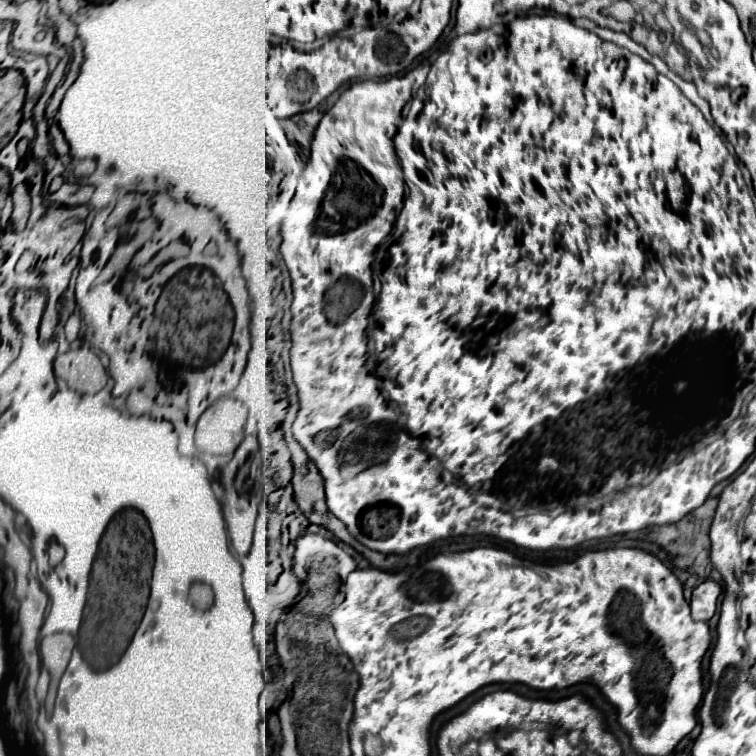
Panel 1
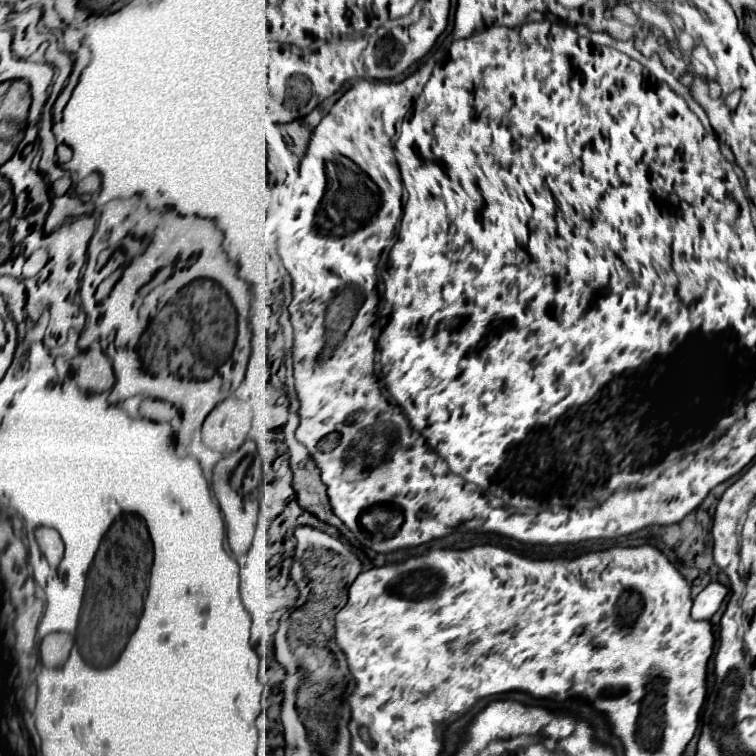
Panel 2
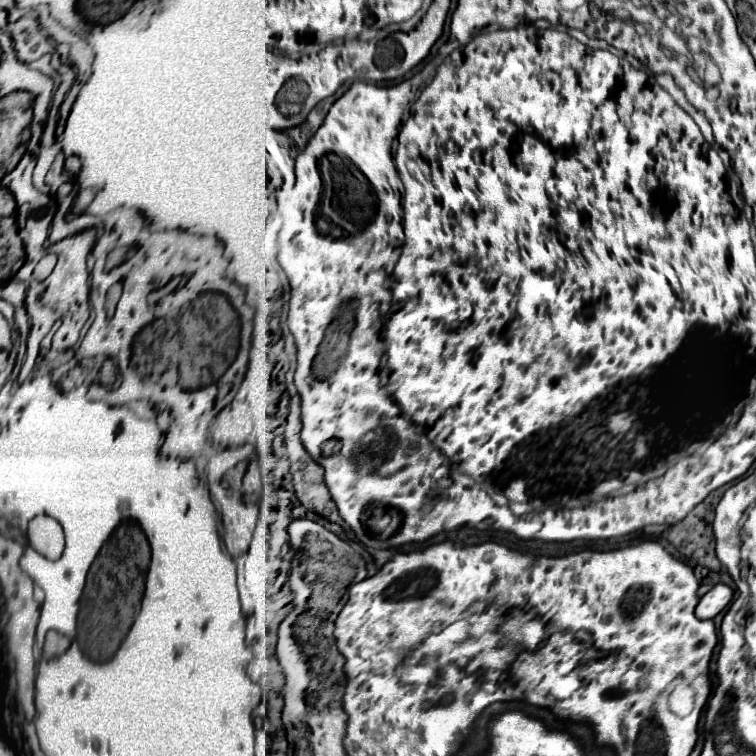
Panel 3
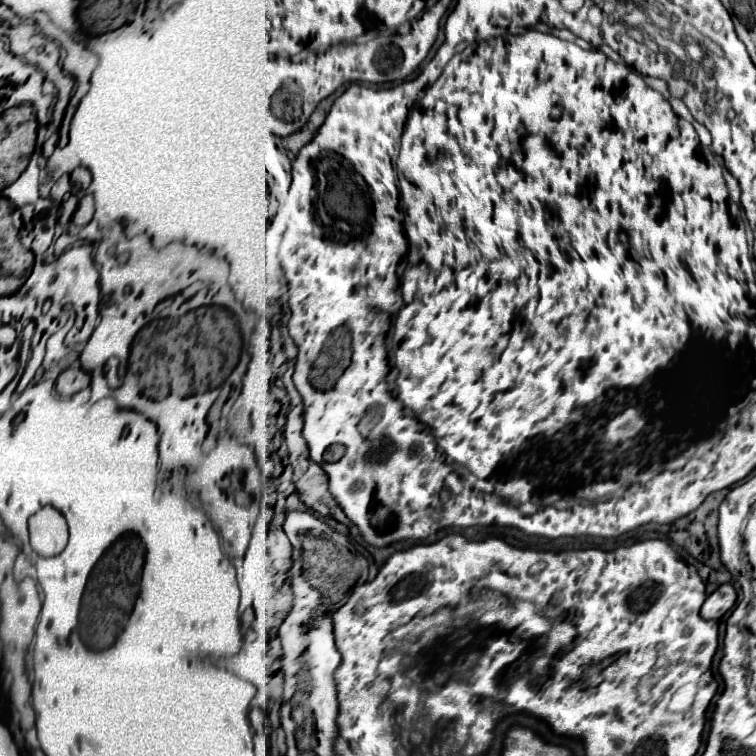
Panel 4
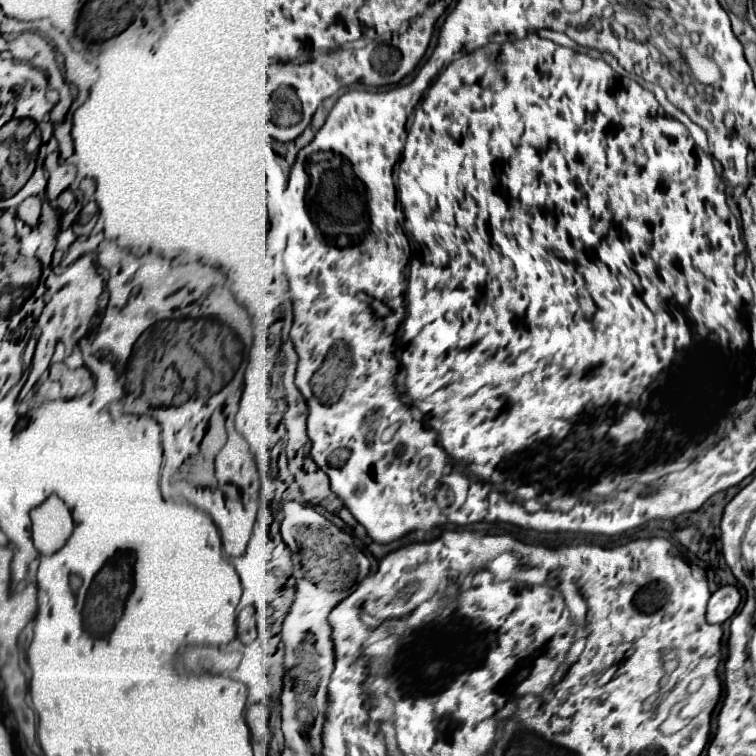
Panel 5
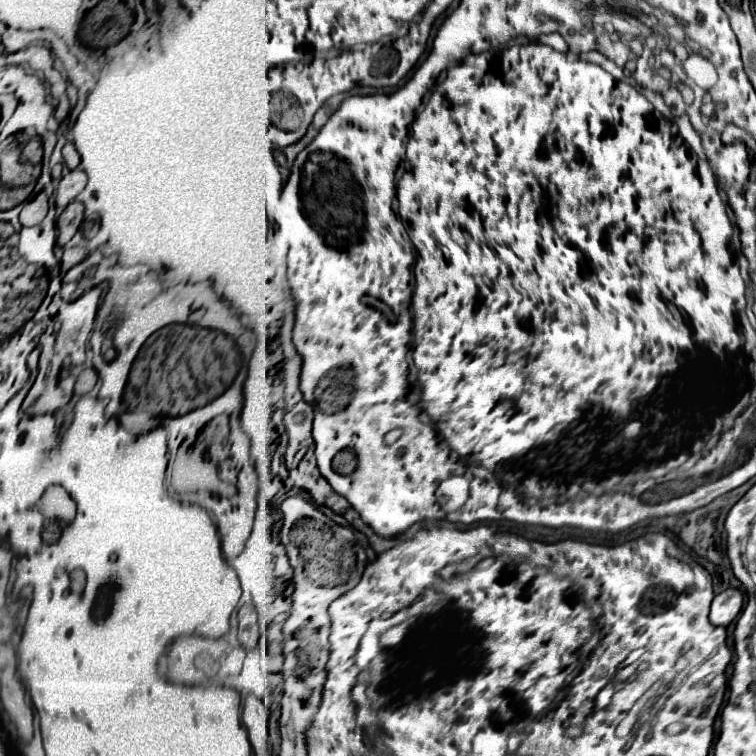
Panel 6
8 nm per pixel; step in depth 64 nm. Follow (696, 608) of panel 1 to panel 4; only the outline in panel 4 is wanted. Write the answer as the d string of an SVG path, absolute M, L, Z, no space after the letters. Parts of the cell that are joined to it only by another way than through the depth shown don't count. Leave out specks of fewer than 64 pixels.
M730 582L722 584L706 598L706 602L700 610L700 616L704 620L720 620L736 604L736 598L738 598L736 588Z

